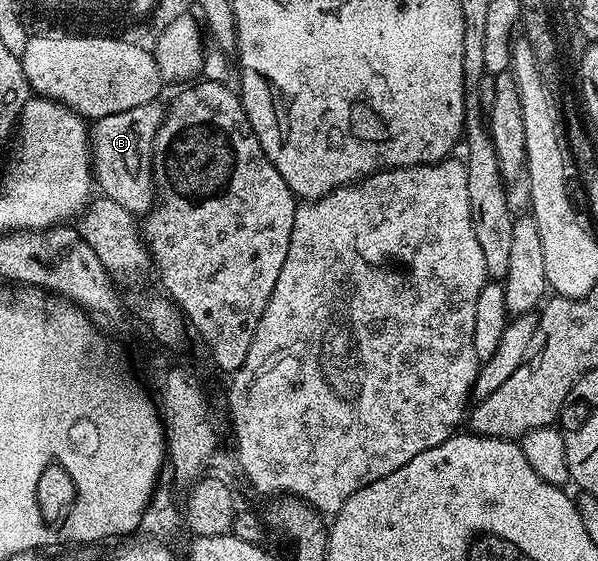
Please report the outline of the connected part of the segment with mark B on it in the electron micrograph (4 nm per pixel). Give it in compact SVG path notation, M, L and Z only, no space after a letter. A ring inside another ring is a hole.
M154 102L135 106L135 110L107 114L91 124L92 173L96 187L101 187L104 196L134 214L144 214L155 204L153 145L166 113L166 109L159 105Z

